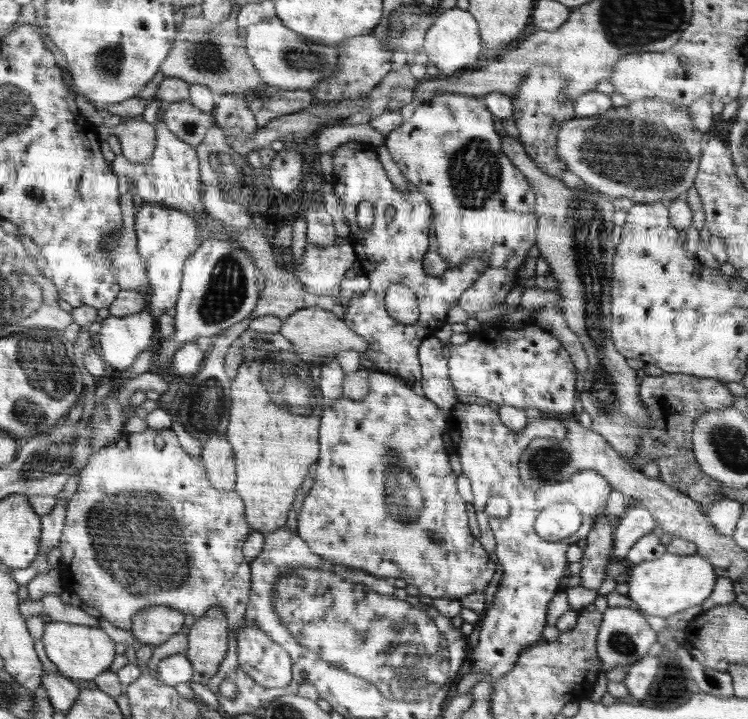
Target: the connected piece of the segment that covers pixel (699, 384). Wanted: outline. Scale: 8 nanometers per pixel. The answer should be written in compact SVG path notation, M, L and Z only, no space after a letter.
M672 373L645 375L641 384L641 400L653 422L652 428L641 434L641 449L637 450L637 457L631 460L631 466L642 470L650 462L654 462L660 474L658 479L696 500L701 504L703 512L722 501L725 496L722 491L724 486L701 469L693 450L692 438L702 413L710 410L716 412L720 406L732 406L730 390L720 384L720 381L711 378Z

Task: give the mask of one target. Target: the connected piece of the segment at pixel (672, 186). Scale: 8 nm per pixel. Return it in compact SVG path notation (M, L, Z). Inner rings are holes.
M646 98L566 121L561 126L557 150L569 171L598 193L611 199L630 198L636 204L664 202L668 207L693 186L696 172L700 172L702 140L724 124L722 118L716 119L711 131L702 132L694 126L689 107L677 107L662 98Z

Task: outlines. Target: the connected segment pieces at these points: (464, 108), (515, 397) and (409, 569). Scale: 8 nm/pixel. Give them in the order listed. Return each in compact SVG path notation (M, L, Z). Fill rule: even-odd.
M441 94L430 102L416 107L410 119L385 137L394 162L408 181L417 186L433 205L433 221L436 227L438 252L450 268L457 268L474 256L482 256L489 263L480 277L462 294L458 306L468 313L487 311L502 303L506 294L516 284L516 274L526 262L528 250L536 244L536 218L534 214L534 190L528 188L525 174L500 148L500 136L496 134L494 116L480 97L466 94Z
M527 327L507 328L499 337L470 338L465 344L448 345L450 350L449 377L458 396L475 395L499 406L535 409L550 415L568 415L576 404L576 364L561 339L546 329Z
M372 368L368 373L368 384L370 391L362 400L343 396L322 411L322 458L318 458L314 488L306 496L298 514L297 534L305 539L314 554L331 564L362 568L382 578L402 578L406 584L418 586L419 592L432 599L461 599L478 590L486 590L497 563L470 534L466 502L458 494L456 474L452 474L445 440L440 436L446 428L444 410L430 399L416 396L404 380L398 380L398 376L380 374ZM390 460L404 474L398 472L388 478L386 492L386 474L392 468Z

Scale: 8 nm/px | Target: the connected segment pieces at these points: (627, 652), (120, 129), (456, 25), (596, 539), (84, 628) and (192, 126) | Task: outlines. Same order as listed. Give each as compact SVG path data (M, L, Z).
M608 607L603 614L604 620L601 622L601 636L598 637L598 658L602 662L602 668L600 667L602 676L598 678L598 686L594 686L594 696L592 696L594 702L598 702L602 698L602 694L606 692L606 672L608 670L612 670L614 666L631 667L635 662L644 658L647 655L646 652L650 650L650 646L656 642L656 632L648 626L644 616L636 612L636 608Z
M124 119L110 131L118 137L121 153L131 163L142 163L153 156L157 146L156 128L143 120Z
M455 7L452 10L446 10L446 13L443 13L433 26L430 26L429 33L426 34L425 53L440 73L454 76L454 72L460 70L460 66L462 68L470 66L480 56L478 52L482 50L482 38L477 20L472 16L468 11Z
M599 513L594 522L593 529L586 537L586 548L579 561L582 564L580 570L580 586L588 590L597 591L602 584L602 580L607 577L606 569L612 563L612 548L614 524L611 518L606 518L604 514Z
M52 621L46 626L43 642L49 659L54 662L66 677L74 680L92 680L100 676L112 664L114 640L104 629L87 625Z
M190 101L169 103L163 112L164 122L178 138L197 147L217 120L211 111L204 111Z

